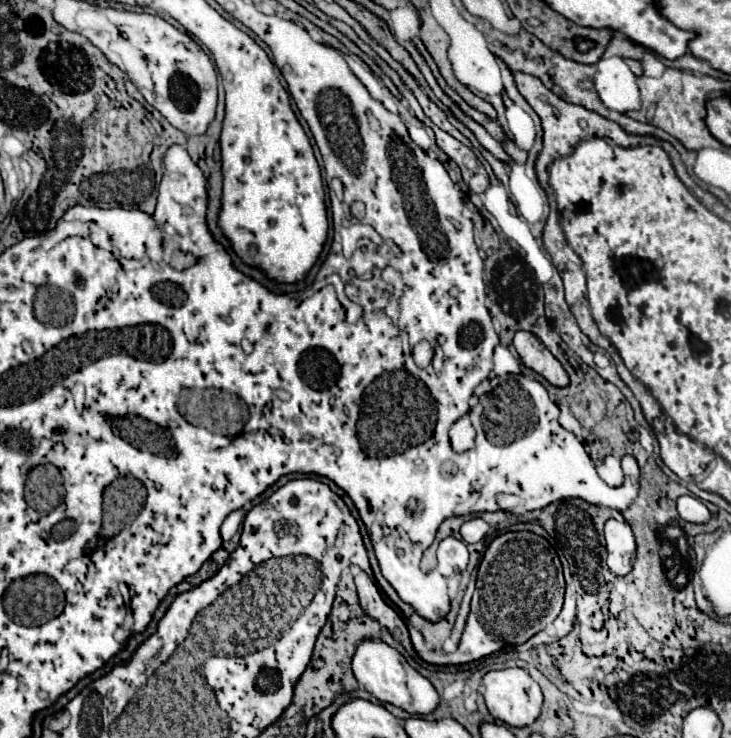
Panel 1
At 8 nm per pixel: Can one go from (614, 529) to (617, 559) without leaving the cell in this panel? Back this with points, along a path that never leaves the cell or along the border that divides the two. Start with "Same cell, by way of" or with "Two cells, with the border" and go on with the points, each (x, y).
Same cell, by way of (618, 544)

